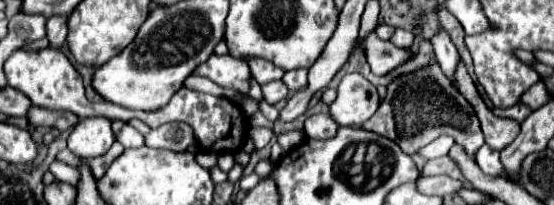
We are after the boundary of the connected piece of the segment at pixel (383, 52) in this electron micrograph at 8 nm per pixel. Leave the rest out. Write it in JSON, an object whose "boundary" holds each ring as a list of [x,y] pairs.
{"boundary":[[[370,32],[366,38],[358,40],[358,46],[364,50],[372,72],[378,76],[390,72],[392,68],[400,66],[402,62],[406,62],[412,56],[408,50],[396,48],[392,42],[380,40],[374,32]]]}

